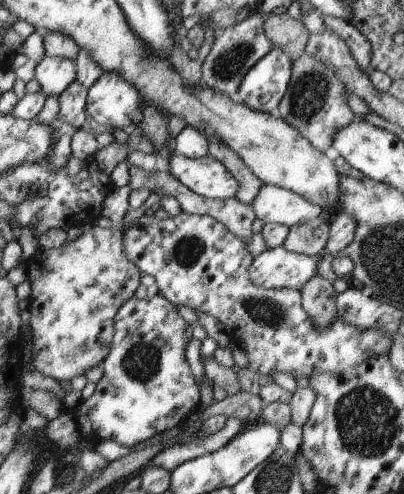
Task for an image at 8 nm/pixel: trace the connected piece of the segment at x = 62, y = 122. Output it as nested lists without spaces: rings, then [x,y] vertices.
[[[73,81],[61,91],[57,97],[59,111],[56,114],[55,123],[61,128],[81,128],[86,116],[86,93],[78,81]]]

